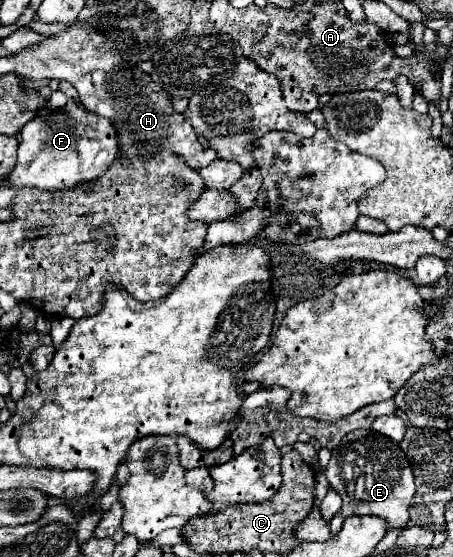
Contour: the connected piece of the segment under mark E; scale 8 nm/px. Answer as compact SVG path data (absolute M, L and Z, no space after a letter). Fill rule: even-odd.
M356 429L344 437L348 441L332 451L332 459L326 467L330 487L342 497L342 509L330 521L332 535L340 531L342 521L350 515L374 515L388 521L388 529L404 529L408 525L410 499L416 489L412 467L400 445L372 429Z

